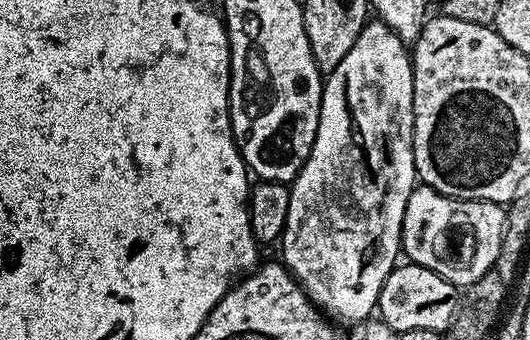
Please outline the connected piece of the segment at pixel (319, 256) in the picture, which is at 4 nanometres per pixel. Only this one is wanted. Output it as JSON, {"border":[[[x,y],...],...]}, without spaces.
{"border":[[[369,20],[364,23],[358,40],[354,40],[354,48],[350,48],[350,52],[346,52],[342,64],[338,64],[338,68],[334,68],[334,72],[324,78],[324,91],[322,92],[320,119],[318,120],[318,132],[314,140],[314,148],[310,148],[310,156],[306,160],[306,164],[302,164],[298,176],[290,183],[290,212],[286,212],[284,233],[280,235],[278,243],[278,249],[284,253],[283,265],[287,266],[289,274],[308,293],[308,299],[320,307],[329,319],[335,320],[337,323],[345,324],[344,322],[360,321],[363,323],[369,317],[367,314],[371,310],[373,313],[377,309],[382,284],[386,280],[386,276],[397,265],[398,259],[396,257],[401,257],[400,233],[406,212],[406,200],[410,200],[410,192],[415,190],[418,185],[418,175],[414,164],[414,148],[412,147],[413,128],[414,84],[412,83],[412,60],[409,47],[404,45],[395,31],[388,27],[384,21]]]}

